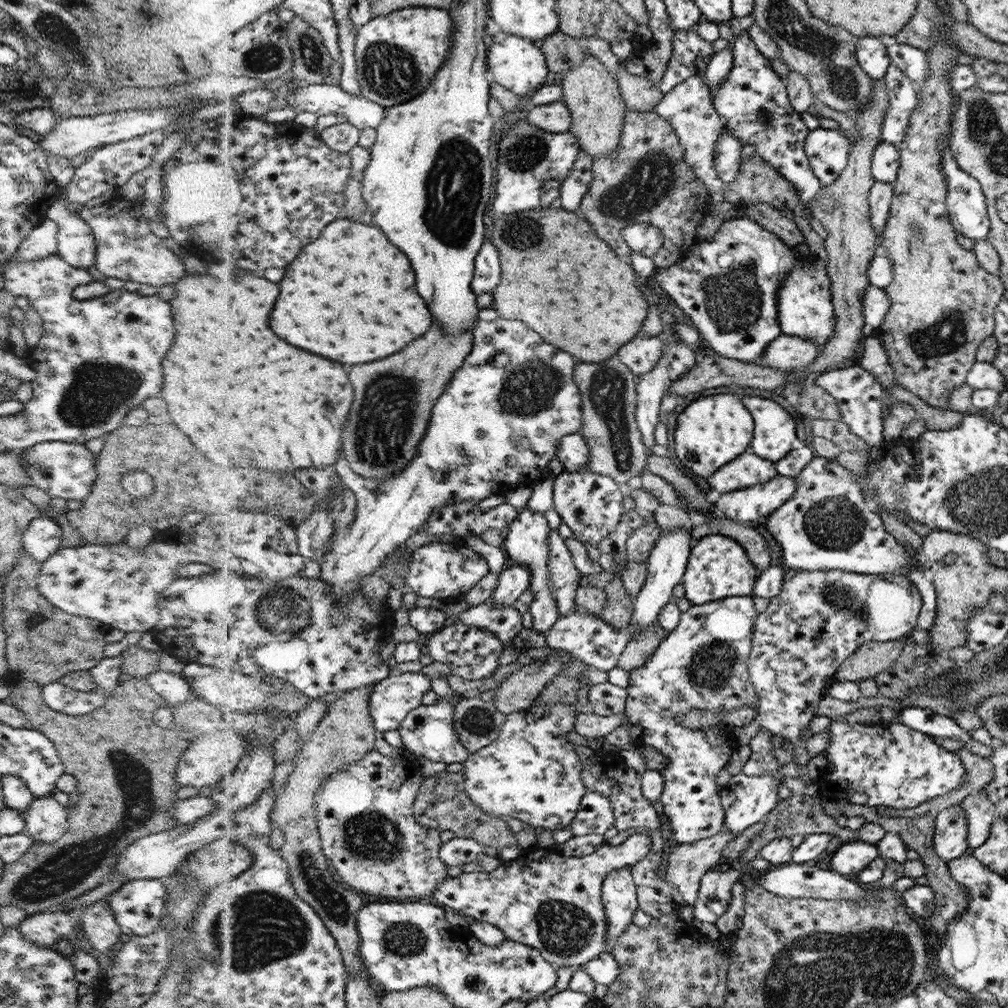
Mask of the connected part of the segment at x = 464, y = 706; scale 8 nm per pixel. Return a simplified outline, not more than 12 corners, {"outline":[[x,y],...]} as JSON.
{"outline":[[464,698],[457,730],[470,754],[494,742],[505,714],[492,701]]}

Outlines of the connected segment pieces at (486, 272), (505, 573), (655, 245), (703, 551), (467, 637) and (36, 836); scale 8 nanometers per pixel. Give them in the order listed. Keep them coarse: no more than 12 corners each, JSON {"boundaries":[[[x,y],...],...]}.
{"boundaries":[[[490,239],[476,258],[477,295],[500,284],[498,249]],[[515,562],[501,572],[489,600],[513,605],[531,586],[532,571]],[[628,224],[622,238],[653,258],[665,240],[657,226]],[[698,539],[681,581],[693,605],[751,595],[760,572],[737,540]],[[452,621],[429,654],[468,680],[490,678],[506,645],[488,629]],[[53,796],[35,798],[25,831],[53,844],[68,829],[70,810]]]}

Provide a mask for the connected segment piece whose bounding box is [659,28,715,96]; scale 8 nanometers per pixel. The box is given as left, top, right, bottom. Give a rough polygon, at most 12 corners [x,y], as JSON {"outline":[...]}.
{"outline":[[694,28],[673,36],[673,55],[659,84],[662,95],[691,76],[704,76],[712,42]]}

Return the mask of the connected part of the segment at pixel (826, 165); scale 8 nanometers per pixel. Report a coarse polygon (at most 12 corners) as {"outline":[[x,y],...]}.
{"outline":[[817,127],[805,152],[822,186],[849,164],[850,140]]}

